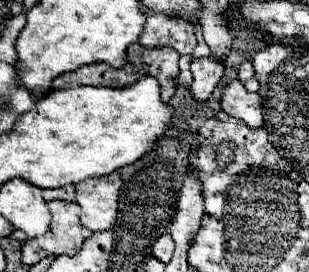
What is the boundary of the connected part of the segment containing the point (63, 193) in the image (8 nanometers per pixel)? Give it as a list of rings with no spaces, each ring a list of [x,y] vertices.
[[[65,185],[65,187],[57,187],[57,189],[43,189],[43,197],[47,201],[53,201],[53,199],[63,199],[63,201],[73,201],[75,199],[75,189]]]

